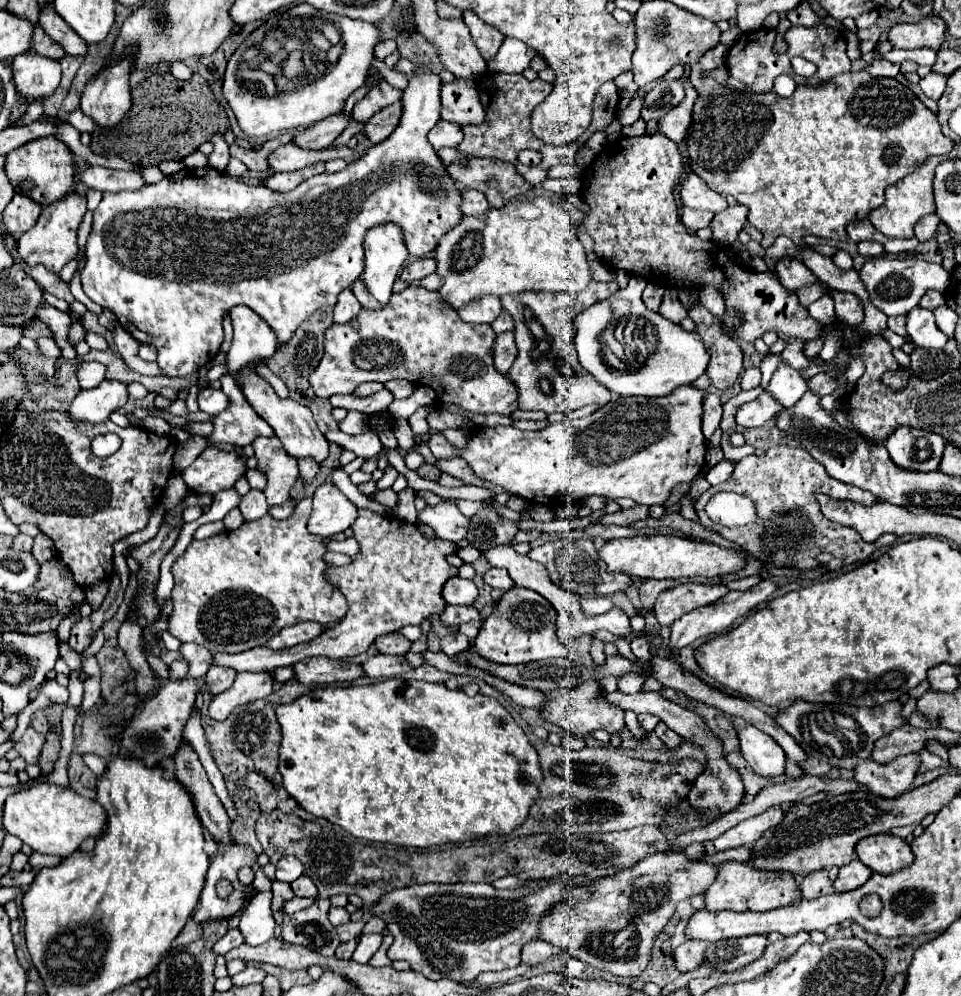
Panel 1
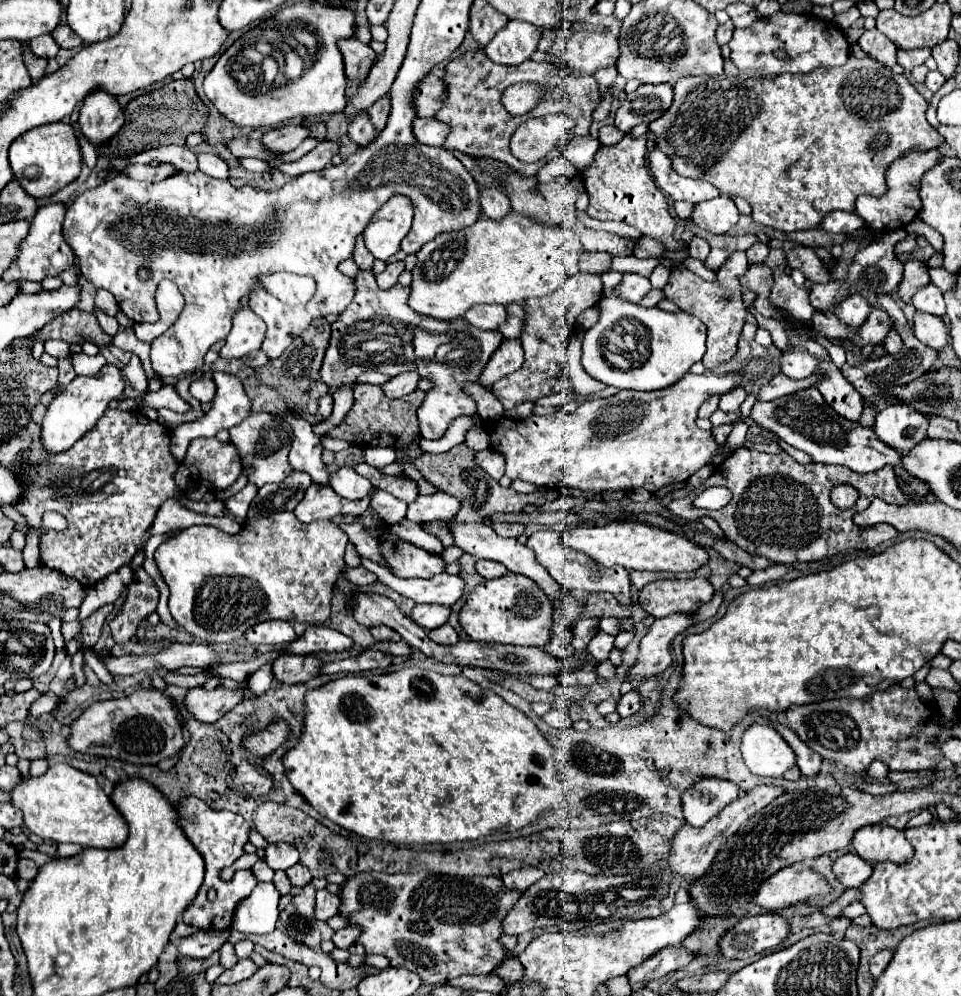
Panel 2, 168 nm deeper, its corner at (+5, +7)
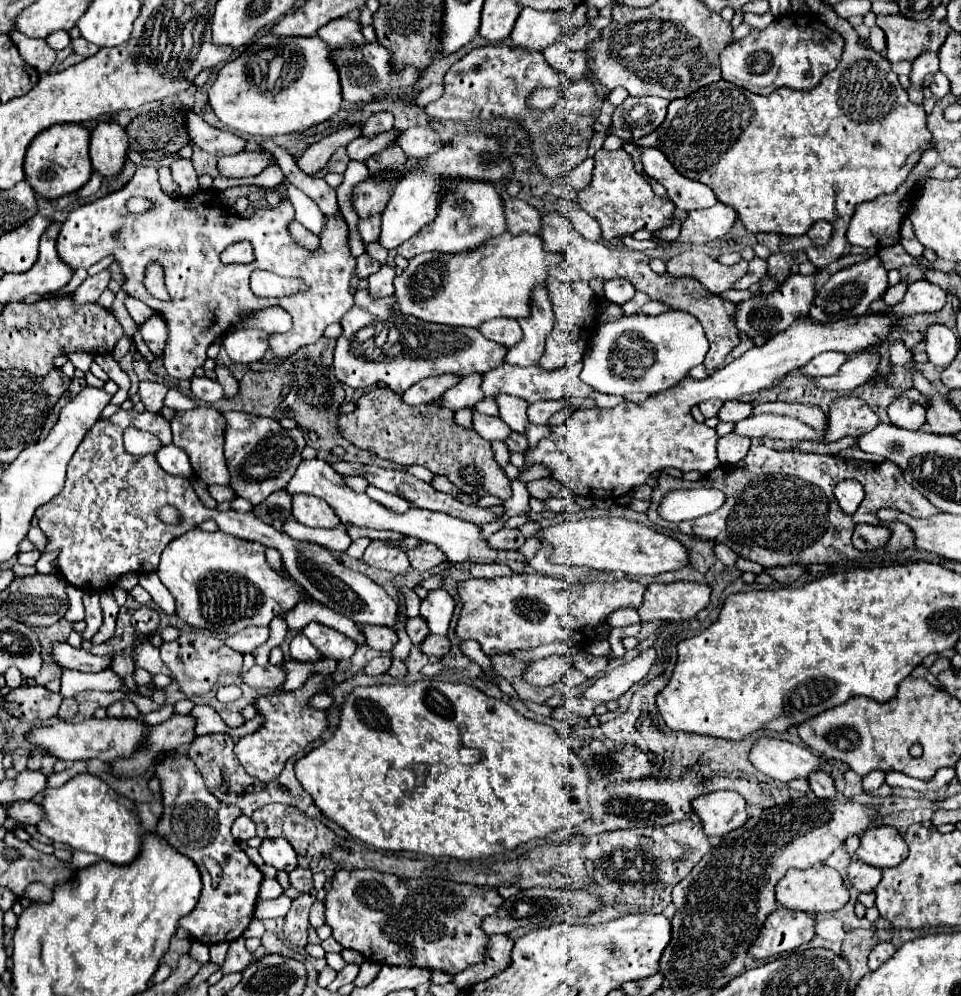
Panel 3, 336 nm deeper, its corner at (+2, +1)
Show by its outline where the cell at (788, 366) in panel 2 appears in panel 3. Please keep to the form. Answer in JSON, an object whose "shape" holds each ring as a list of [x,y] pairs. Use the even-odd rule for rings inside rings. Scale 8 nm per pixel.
{"shape":[[[828,351],[828,353],[822,353],[818,357],[814,357],[814,361],[810,361],[804,371],[810,375],[810,377],[822,377],[822,375],[834,375],[842,363],[848,359],[846,353],[838,353],[838,351]]]}

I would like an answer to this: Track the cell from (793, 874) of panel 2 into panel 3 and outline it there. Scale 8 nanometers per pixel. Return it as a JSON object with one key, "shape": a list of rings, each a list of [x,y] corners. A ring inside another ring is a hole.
{"shape":[[[826,865],[820,867],[810,867],[810,869],[790,869],[776,885],[776,899],[780,907],[788,907],[788,909],[798,909],[798,911],[806,911],[806,913],[820,913],[820,911],[838,911],[842,909],[850,895],[848,889],[844,885],[842,875]]]}

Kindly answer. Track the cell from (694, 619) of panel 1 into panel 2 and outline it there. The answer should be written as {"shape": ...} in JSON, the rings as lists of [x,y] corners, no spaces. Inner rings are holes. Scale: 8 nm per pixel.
{"shape":[[[673,613],[661,619],[655,619],[649,633],[641,641],[641,653],[637,663],[629,669],[629,677],[625,681],[631,681],[633,675],[659,675],[663,673],[671,663],[671,647],[669,643],[677,637],[677,633],[683,633],[685,629],[697,625],[693,619],[693,613]]]}

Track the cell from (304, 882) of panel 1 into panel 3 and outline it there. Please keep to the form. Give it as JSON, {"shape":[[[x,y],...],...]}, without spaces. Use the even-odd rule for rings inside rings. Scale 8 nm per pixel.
{"shape":[[[296,867],[292,873],[290,873],[290,885],[298,891],[310,891],[312,889],[312,873],[308,869],[300,869]]]}

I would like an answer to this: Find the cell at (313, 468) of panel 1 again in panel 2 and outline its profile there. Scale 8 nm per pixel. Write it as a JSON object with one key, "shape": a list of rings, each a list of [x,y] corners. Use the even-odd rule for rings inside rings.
{"shape":[[[291,471],[281,485],[265,485],[259,489],[255,503],[251,503],[249,517],[273,515],[277,511],[293,511],[303,499],[311,477],[305,471]]]}

